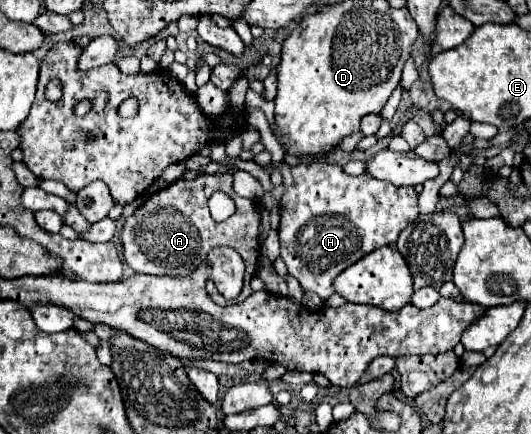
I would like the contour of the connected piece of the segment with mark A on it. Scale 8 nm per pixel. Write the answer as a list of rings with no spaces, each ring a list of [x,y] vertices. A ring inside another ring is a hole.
[[[195,179],[191,183],[173,183],[173,187],[165,187],[153,193],[145,201],[145,205],[141,205],[131,217],[127,217],[121,231],[123,255],[127,265],[135,273],[183,277],[191,269],[195,269],[201,263],[201,259],[205,259],[209,249],[227,245],[235,249],[245,261],[245,285],[241,295],[237,297],[237,301],[245,301],[253,293],[249,281],[257,271],[259,229],[261,229],[261,213],[257,209],[257,201],[235,195],[229,183],[203,183],[203,179]],[[215,191],[229,193],[237,205],[235,213],[223,223],[213,221],[207,207],[207,201]]]

